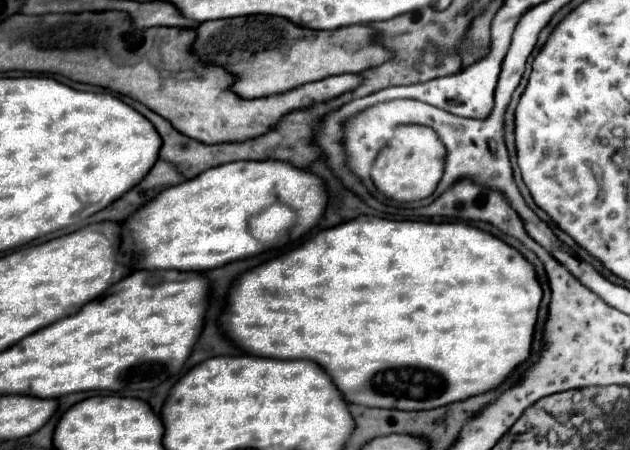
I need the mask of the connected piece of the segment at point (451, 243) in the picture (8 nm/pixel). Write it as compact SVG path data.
M358 216L354 220L342 222L334 228L320 230L296 248L262 262L234 278L228 294L226 308L222 310L218 322L222 334L238 346L244 354L260 358L280 358L280 360L310 360L316 362L340 390L342 398L350 404L370 406L370 408L398 408L398 410L432 410L440 408L490 388L496 388L504 378L530 356L530 342L536 324L536 312L542 300L542 288L536 280L534 266L512 246L504 244L500 238L482 232L474 226L452 222L414 222L414 220L384 220L376 216Z

